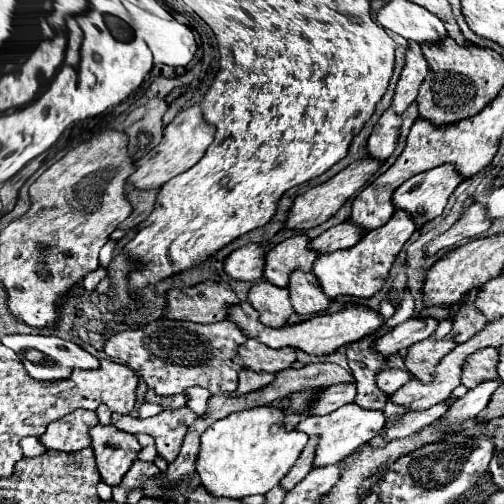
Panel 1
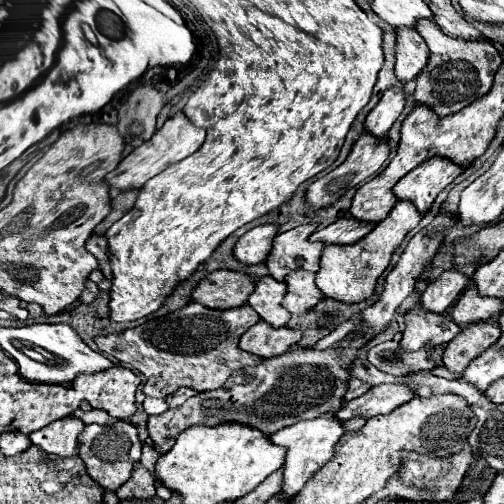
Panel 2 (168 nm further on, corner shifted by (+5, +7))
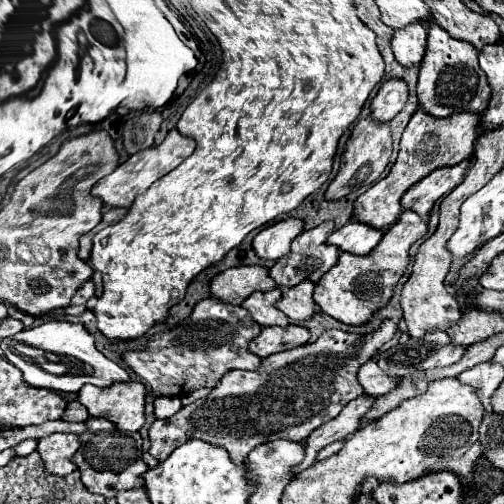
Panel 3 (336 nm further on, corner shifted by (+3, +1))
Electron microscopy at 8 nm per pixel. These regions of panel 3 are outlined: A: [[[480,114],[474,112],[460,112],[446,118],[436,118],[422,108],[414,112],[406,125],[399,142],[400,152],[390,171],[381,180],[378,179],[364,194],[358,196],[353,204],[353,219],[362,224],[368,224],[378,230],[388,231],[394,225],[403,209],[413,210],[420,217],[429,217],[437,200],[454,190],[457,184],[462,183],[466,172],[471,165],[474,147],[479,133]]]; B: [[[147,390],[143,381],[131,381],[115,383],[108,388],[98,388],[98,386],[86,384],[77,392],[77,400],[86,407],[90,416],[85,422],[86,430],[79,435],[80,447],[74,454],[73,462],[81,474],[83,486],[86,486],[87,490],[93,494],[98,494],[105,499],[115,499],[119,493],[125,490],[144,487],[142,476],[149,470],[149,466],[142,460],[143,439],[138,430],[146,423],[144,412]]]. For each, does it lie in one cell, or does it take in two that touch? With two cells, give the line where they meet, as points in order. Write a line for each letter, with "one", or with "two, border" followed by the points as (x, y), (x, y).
A: two, border (471, 158), (437, 167), (416, 181), (401, 197), (400, 204), (403, 208)
B: two, border (90, 416), (105, 417), (123, 431), (137, 432)

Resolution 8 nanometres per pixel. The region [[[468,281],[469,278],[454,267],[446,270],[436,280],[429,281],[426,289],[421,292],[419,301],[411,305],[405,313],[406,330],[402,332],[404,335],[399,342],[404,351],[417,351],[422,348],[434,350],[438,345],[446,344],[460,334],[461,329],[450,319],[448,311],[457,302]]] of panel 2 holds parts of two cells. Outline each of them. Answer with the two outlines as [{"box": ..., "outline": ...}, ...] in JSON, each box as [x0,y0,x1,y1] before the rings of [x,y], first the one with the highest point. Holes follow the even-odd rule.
[{"box":[418,267,469,314],"outline":[[[452,267],[436,280],[429,281],[426,289],[421,292],[418,303],[424,311],[448,314],[461,292],[465,290],[468,281],[469,278],[465,274]]]},{"box":[399,302,461,351],"outline":[[[418,302],[411,305],[405,314],[406,330],[399,342],[404,351],[434,350],[438,345],[452,341],[461,332],[448,314],[424,311]]]}]

